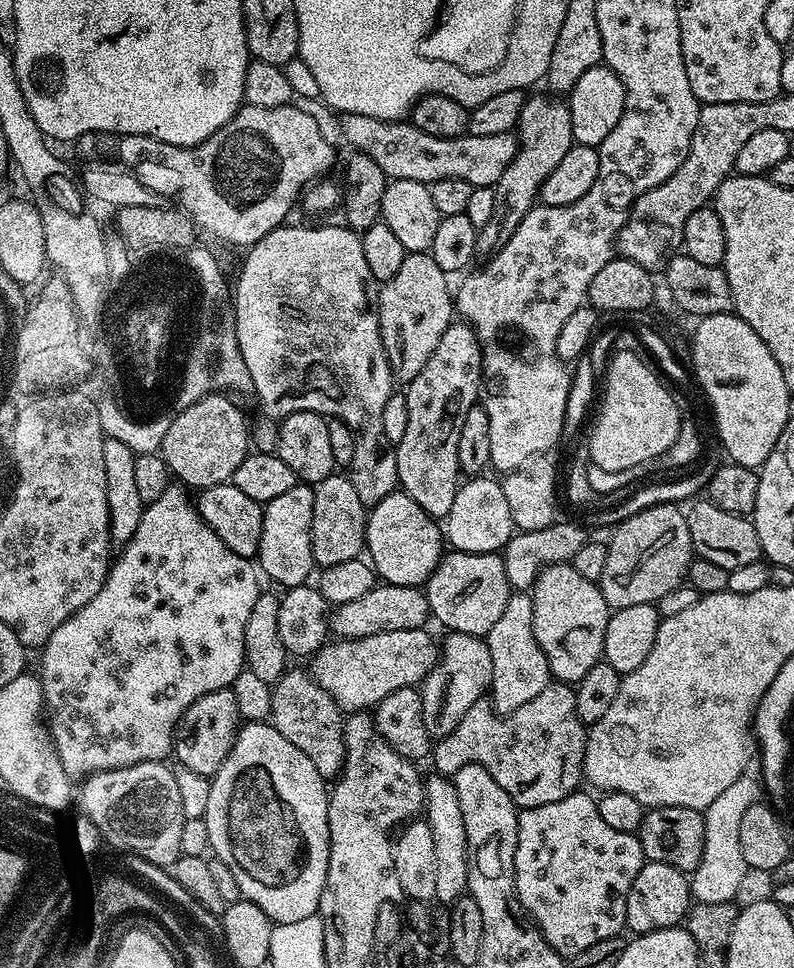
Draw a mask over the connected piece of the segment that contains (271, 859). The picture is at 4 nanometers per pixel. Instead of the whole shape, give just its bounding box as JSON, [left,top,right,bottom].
[204,722,330,924]

